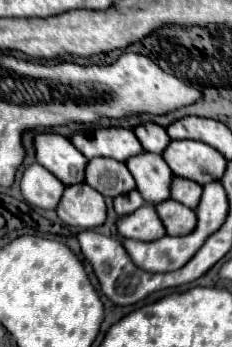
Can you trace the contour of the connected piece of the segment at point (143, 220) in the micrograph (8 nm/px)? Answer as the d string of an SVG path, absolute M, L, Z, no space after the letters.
M143 205L137 211L123 215L117 219L117 229L119 235L123 237L133 237L133 239L143 239L143 241L155 241L165 235L165 227L161 219L155 213L153 205Z

